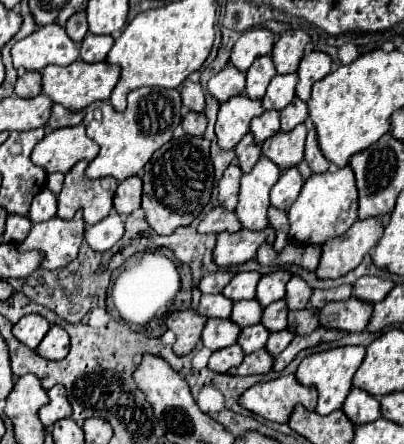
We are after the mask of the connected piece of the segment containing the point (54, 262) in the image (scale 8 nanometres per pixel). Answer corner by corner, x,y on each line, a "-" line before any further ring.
78,211
72,221
54,217
44,223
34,223
24,243
18,245
18,251
40,251
44,255
40,267
54,271
66,267
66,263
76,259
82,239
84,221
82,211

